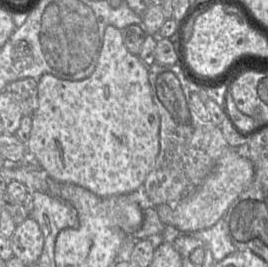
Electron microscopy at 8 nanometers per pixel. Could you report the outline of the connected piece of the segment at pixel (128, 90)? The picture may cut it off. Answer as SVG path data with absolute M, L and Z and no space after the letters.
M108 26L104 31L103 43L96 68L91 76L80 81L59 79L51 74L44 74L38 79L38 104L31 116L32 128L27 143L27 151L31 152L42 166L43 172L59 183L70 183L81 186L99 197L111 197L131 193L139 193L143 183L153 169L160 150L159 129L160 118L153 102L148 80L148 67L138 56L131 54L124 42L121 30Z

